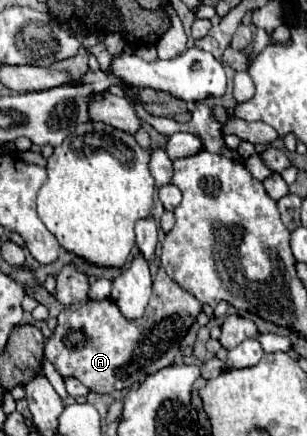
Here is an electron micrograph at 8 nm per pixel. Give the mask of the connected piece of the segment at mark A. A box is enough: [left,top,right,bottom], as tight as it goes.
[45,269,201,393]

